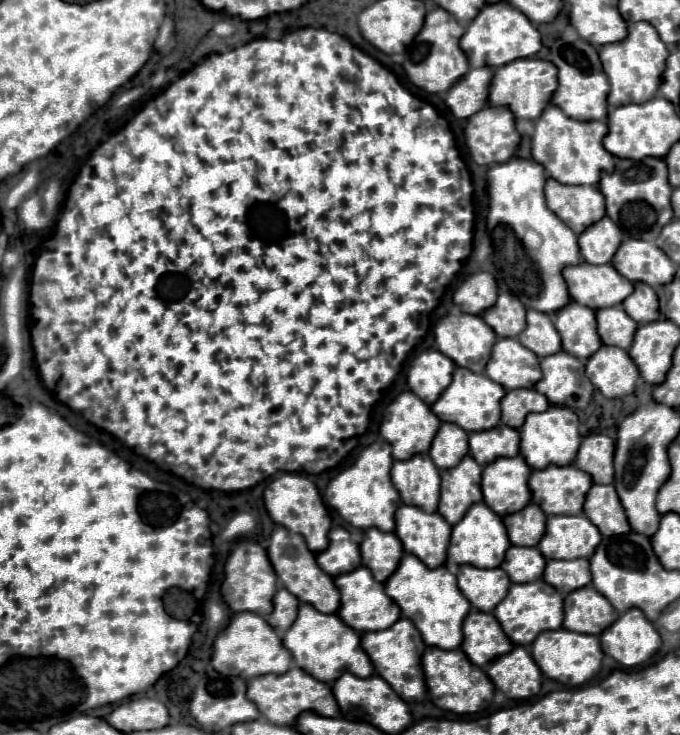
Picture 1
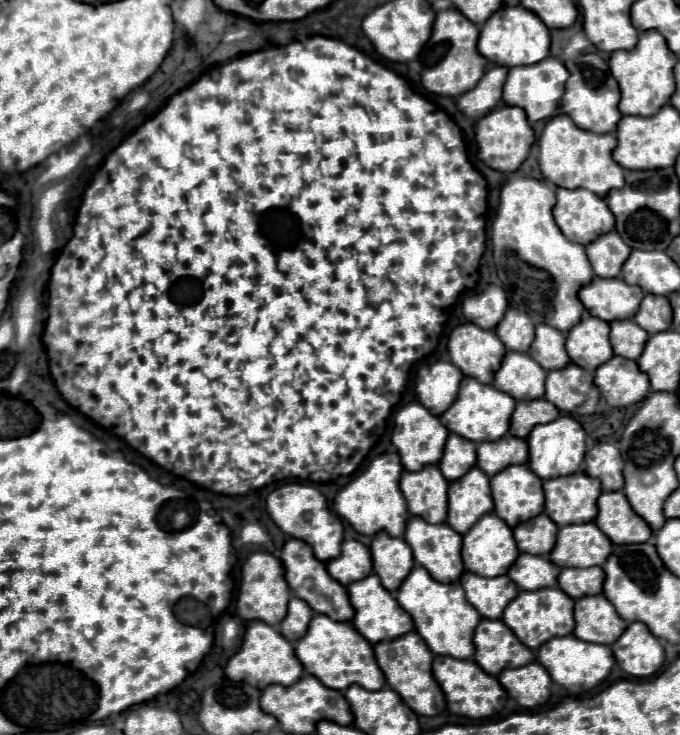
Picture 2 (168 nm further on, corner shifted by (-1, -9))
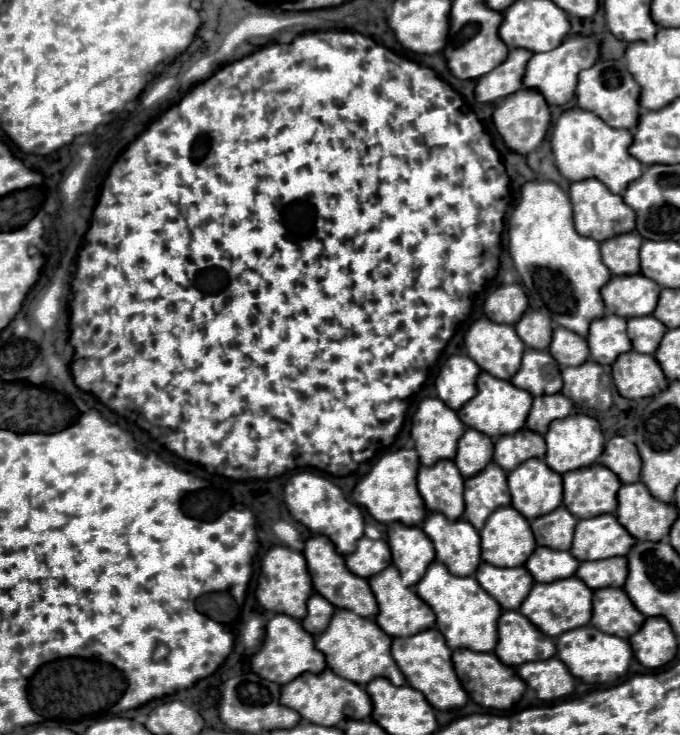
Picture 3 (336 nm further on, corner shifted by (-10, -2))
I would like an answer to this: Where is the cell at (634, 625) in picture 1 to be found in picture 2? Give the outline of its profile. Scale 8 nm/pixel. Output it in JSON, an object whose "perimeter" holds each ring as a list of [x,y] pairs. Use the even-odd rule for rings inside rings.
{"perimeter":[[[632,623],[622,637],[612,645],[616,663],[634,677],[650,677],[664,663],[664,649],[660,641],[648,631],[644,623]]]}

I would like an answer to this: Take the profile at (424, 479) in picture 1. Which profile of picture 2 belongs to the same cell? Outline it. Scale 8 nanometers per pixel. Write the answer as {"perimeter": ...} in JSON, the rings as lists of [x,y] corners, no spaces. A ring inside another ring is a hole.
{"perimeter":[[[428,465],[422,471],[404,471],[400,489],[408,501],[412,515],[428,523],[444,523],[448,511],[448,481],[438,465]]]}

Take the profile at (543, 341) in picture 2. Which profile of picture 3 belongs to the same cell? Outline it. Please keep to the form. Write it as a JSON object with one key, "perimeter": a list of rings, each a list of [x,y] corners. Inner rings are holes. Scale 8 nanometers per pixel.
{"perimeter":[[[557,326],[553,330],[553,338],[549,344],[549,354],[557,360],[561,368],[567,366],[579,366],[587,362],[589,352],[587,352],[587,340],[563,326]]]}

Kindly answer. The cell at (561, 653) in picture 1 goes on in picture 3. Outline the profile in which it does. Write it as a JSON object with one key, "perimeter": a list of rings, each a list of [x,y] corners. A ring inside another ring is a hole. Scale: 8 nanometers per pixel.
{"perimeter":[[[591,624],[563,632],[561,636],[555,638],[555,646],[557,646],[559,660],[567,664],[569,672],[587,684],[603,684],[603,682],[617,680],[619,676],[625,674],[631,660],[631,646],[627,644],[627,640],[599,632]]]}

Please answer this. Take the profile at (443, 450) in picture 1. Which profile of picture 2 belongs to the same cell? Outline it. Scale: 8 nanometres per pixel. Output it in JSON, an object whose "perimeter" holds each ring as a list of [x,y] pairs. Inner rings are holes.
{"perimeter":[[[450,433],[444,449],[444,457],[440,459],[440,471],[448,481],[460,479],[476,465],[476,443],[462,439],[460,435]]]}

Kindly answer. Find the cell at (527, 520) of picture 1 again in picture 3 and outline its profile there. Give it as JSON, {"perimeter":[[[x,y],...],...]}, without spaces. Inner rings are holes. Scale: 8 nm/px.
{"perimeter":[[[559,506],[553,512],[531,520],[531,530],[535,534],[537,546],[547,546],[553,550],[569,550],[573,540],[577,518]]]}

